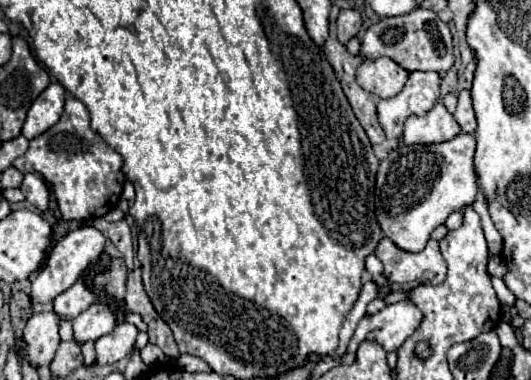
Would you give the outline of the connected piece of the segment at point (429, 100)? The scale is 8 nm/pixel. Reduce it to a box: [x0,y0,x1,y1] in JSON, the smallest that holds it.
[378,71,440,139]

